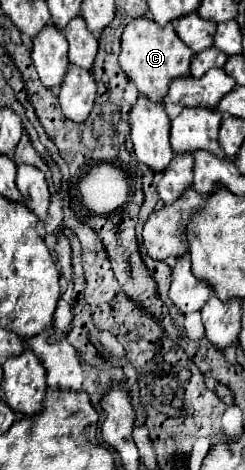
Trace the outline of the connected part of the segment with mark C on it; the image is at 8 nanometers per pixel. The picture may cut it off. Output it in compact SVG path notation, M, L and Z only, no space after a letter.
M135 17L125 25L121 37L121 55L119 55L121 69L127 73L129 79L135 81L139 93L147 95L151 101L161 101L167 95L173 77L189 75L191 57L193 51L177 37L173 23L161 27L147 17Z

